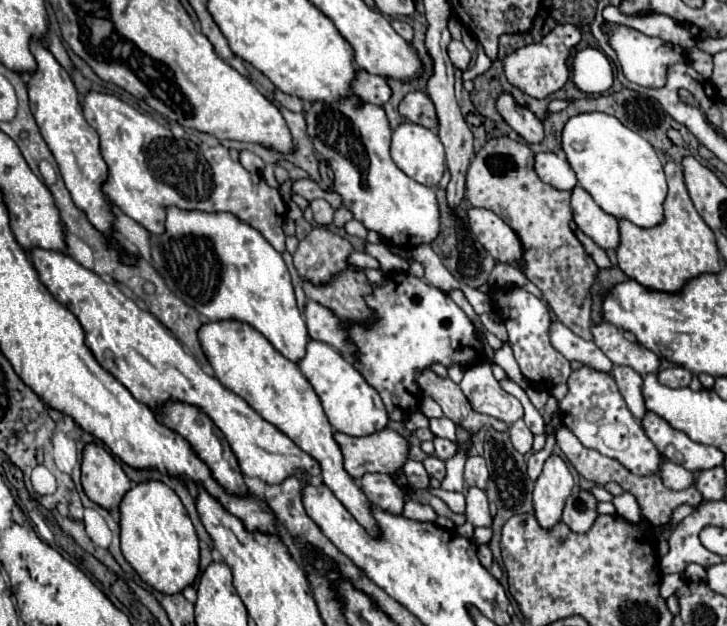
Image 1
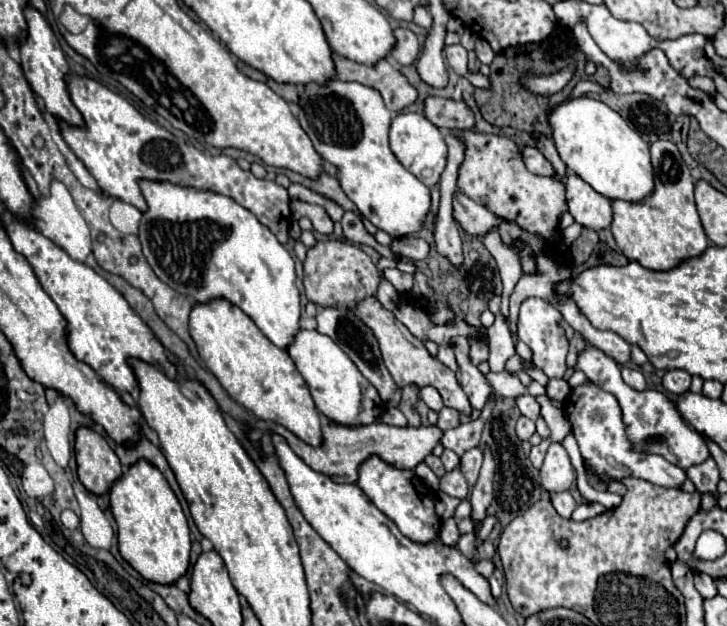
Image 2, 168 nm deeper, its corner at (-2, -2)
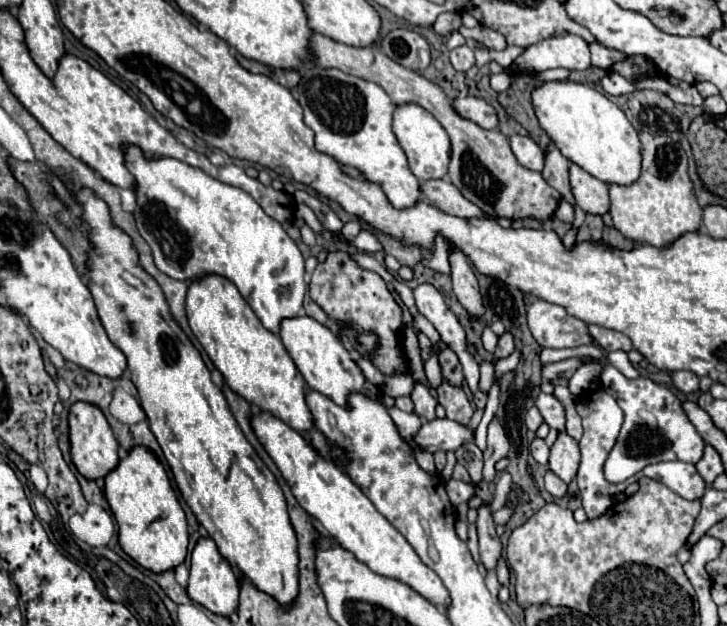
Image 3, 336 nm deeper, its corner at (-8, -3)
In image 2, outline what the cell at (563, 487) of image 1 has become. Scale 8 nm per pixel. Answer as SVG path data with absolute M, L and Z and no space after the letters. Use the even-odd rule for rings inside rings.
M558 442L550 444L544 464L540 468L540 478L542 478L542 488L548 492L568 490L570 484L574 482L574 478L576 478L574 468L572 468L570 458L562 444L558 444Z

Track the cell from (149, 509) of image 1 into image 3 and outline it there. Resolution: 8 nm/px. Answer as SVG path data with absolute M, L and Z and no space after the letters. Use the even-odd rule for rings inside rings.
M134 447L104 479L106 501L118 523L122 551L152 573L164 573L184 563L188 555L188 523L160 461L146 447Z

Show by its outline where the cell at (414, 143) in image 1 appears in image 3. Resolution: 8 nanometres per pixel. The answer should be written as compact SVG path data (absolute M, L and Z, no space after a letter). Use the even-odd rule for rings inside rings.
M408 103L402 107L396 107L394 111L394 135L402 147L402 151L408 157L410 171L420 179L442 179L448 173L448 163L450 163L450 139L444 127L436 121L432 113L422 109L420 105Z

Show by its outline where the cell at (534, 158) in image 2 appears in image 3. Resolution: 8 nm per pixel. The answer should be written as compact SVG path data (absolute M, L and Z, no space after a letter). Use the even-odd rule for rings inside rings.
M512 135L510 145L512 145L512 151L514 151L516 159L524 167L528 167L532 171L542 171L544 169L544 153L542 153L542 149L538 147L536 141L532 141L530 137Z

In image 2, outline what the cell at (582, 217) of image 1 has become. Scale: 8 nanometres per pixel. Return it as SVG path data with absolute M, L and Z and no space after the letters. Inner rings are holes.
M570 172L566 178L566 198L568 198L568 210L578 224L592 228L596 232L610 226L612 222L610 200L598 194L590 184L586 184L574 172Z

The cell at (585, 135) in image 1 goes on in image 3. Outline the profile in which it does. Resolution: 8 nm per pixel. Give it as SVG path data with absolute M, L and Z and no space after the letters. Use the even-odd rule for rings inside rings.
M546 81L542 87L538 87L532 93L532 103L536 117L540 121L540 127L550 135L554 145L562 151L566 159L594 175L596 179L604 181L606 185L618 183L618 185L630 185L638 179L642 173L642 145L638 139L638 131L632 127L632 123L626 119L624 111L614 105L604 93L572 81Z

